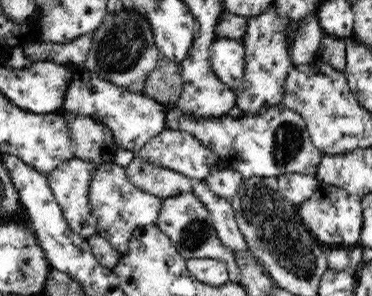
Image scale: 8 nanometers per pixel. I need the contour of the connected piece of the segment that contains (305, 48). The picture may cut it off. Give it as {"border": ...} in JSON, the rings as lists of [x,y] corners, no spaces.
{"border":[[[314,16],[303,20],[299,33],[290,46],[290,57],[294,65],[309,64],[317,59],[317,50],[321,46],[321,38],[326,36],[319,21]]]}

